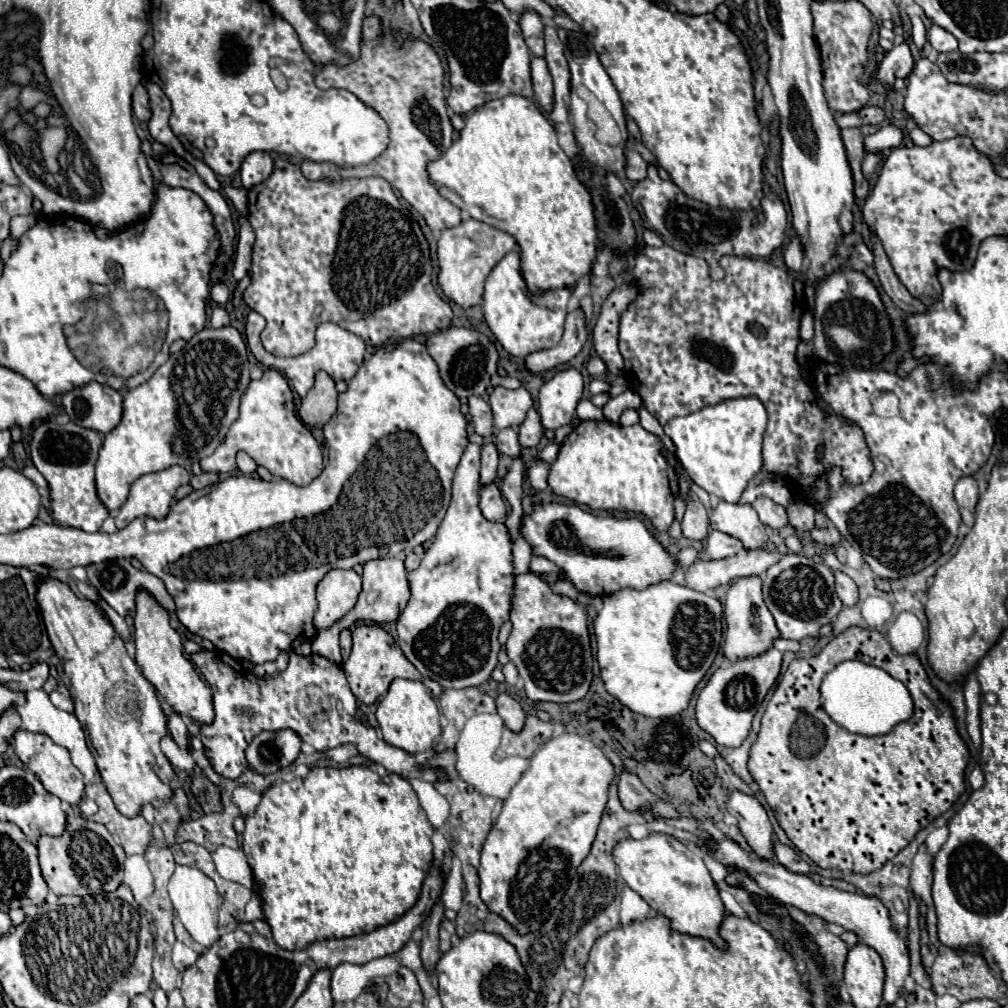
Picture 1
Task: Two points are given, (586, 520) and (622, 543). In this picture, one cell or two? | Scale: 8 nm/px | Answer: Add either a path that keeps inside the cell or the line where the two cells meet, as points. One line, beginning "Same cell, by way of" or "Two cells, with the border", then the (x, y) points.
Same cell, by way of (605, 530)

